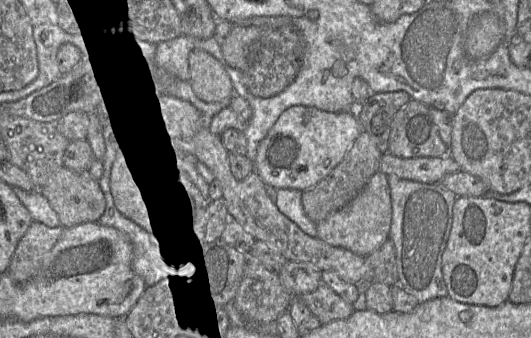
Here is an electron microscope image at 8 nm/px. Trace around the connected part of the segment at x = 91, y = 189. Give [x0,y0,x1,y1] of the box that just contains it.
[38,167,107,228]

